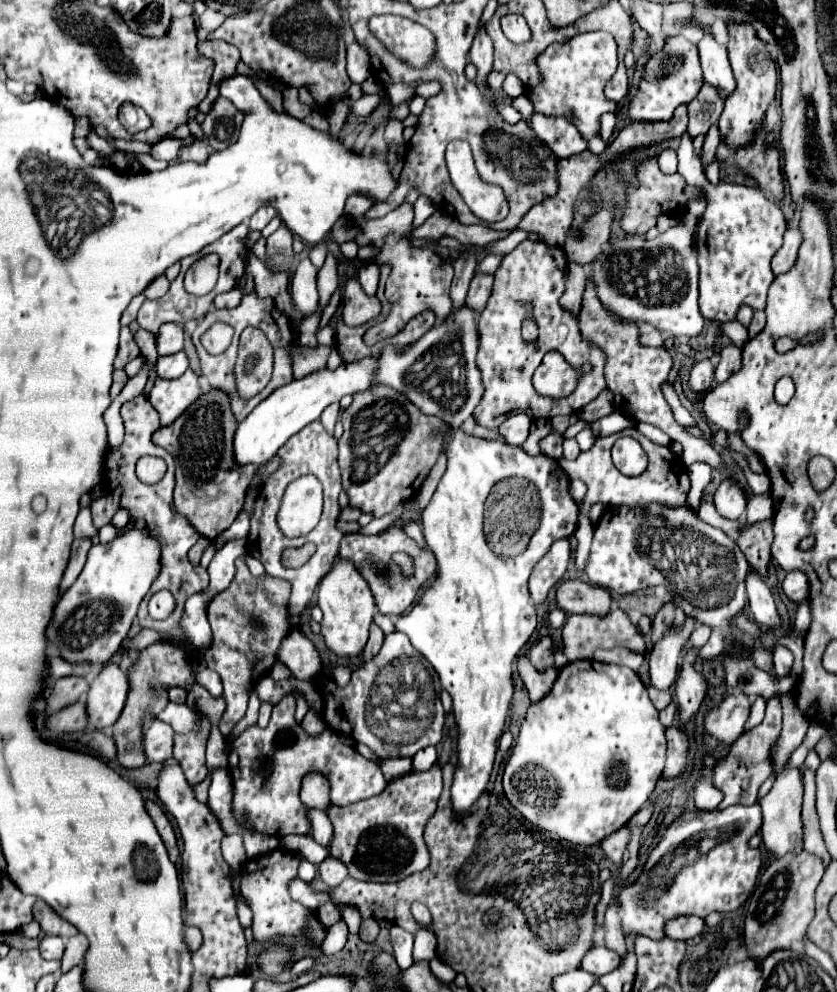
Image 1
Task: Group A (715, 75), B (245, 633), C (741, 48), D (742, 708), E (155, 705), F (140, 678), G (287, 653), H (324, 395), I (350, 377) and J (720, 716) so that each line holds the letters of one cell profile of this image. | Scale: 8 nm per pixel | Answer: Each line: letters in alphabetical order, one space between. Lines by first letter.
A
B
C
D J
E F
G
H I

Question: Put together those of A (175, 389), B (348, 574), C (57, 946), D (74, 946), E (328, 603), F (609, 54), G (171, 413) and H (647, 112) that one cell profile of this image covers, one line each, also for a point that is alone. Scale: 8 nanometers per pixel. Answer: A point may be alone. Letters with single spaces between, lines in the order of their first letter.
A G
B E
C
D
F
H

